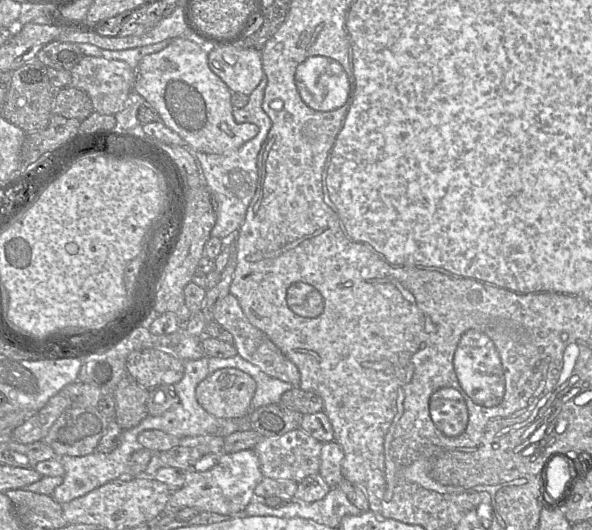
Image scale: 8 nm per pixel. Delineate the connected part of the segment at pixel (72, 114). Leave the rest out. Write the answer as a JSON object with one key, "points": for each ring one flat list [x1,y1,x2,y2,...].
{"points":[[76,87,56,90,53,99,53,114,83,121,93,112,92,101,83,90]]}

